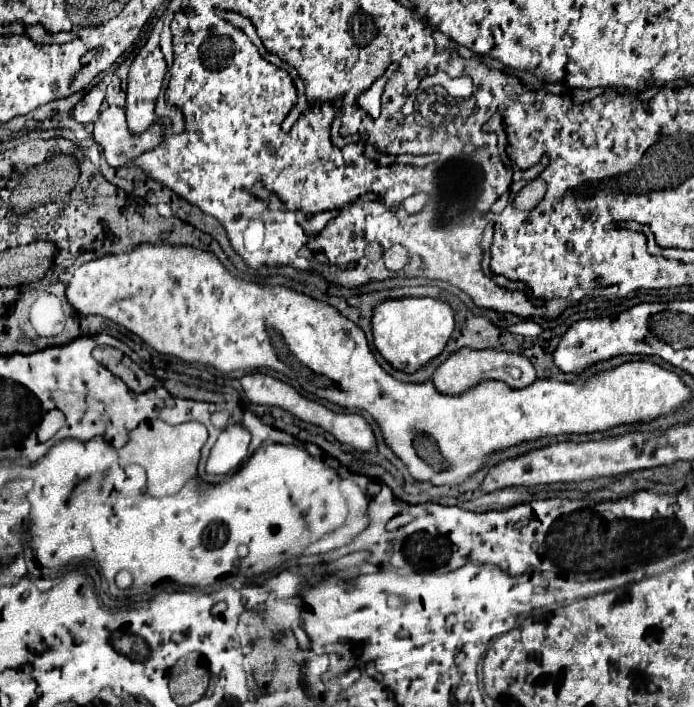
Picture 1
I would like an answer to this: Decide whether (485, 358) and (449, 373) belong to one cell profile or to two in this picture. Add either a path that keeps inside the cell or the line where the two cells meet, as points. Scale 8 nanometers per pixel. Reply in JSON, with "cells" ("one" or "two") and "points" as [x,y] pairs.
{"cells":"one","points":[[466,364]]}

